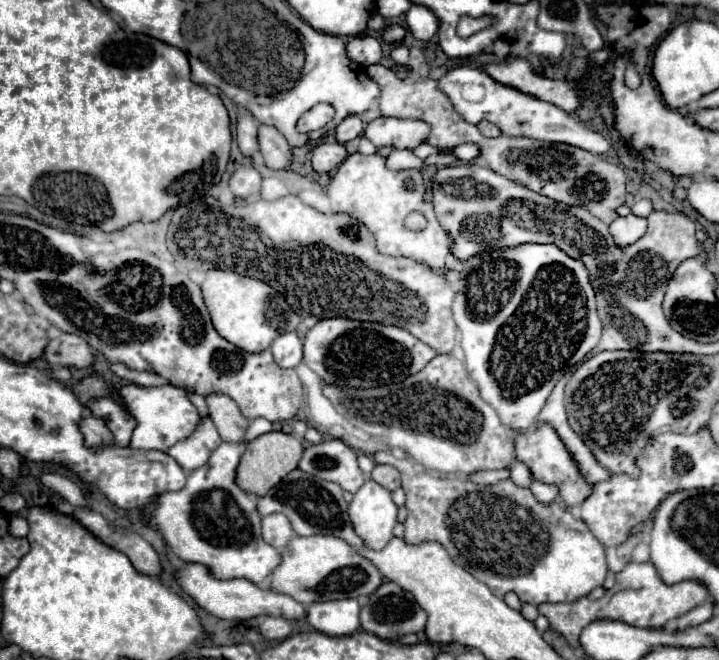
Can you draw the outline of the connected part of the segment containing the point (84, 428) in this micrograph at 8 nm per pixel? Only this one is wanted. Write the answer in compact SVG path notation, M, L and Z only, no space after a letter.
M84 414L84 418L80 418L80 432L84 434L84 444L92 446L92 450L96 450L96 446L112 446L112 432L104 418Z

